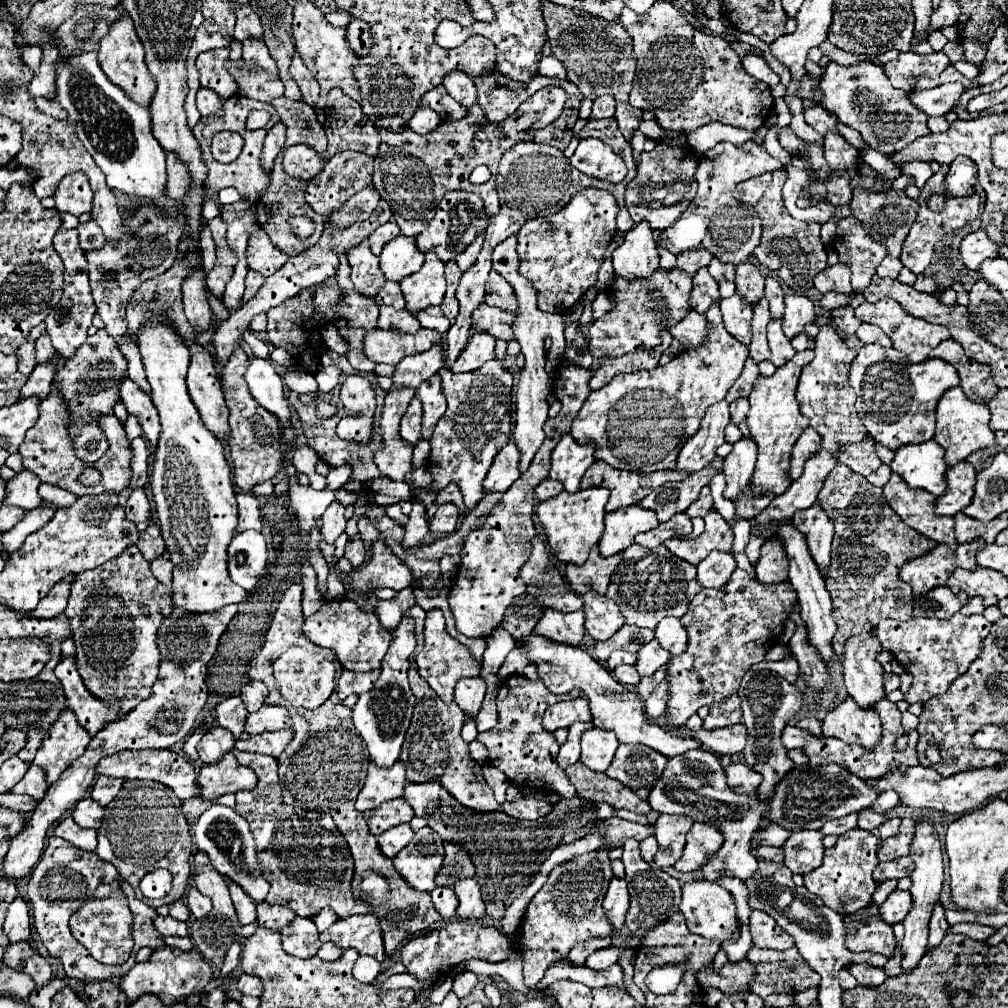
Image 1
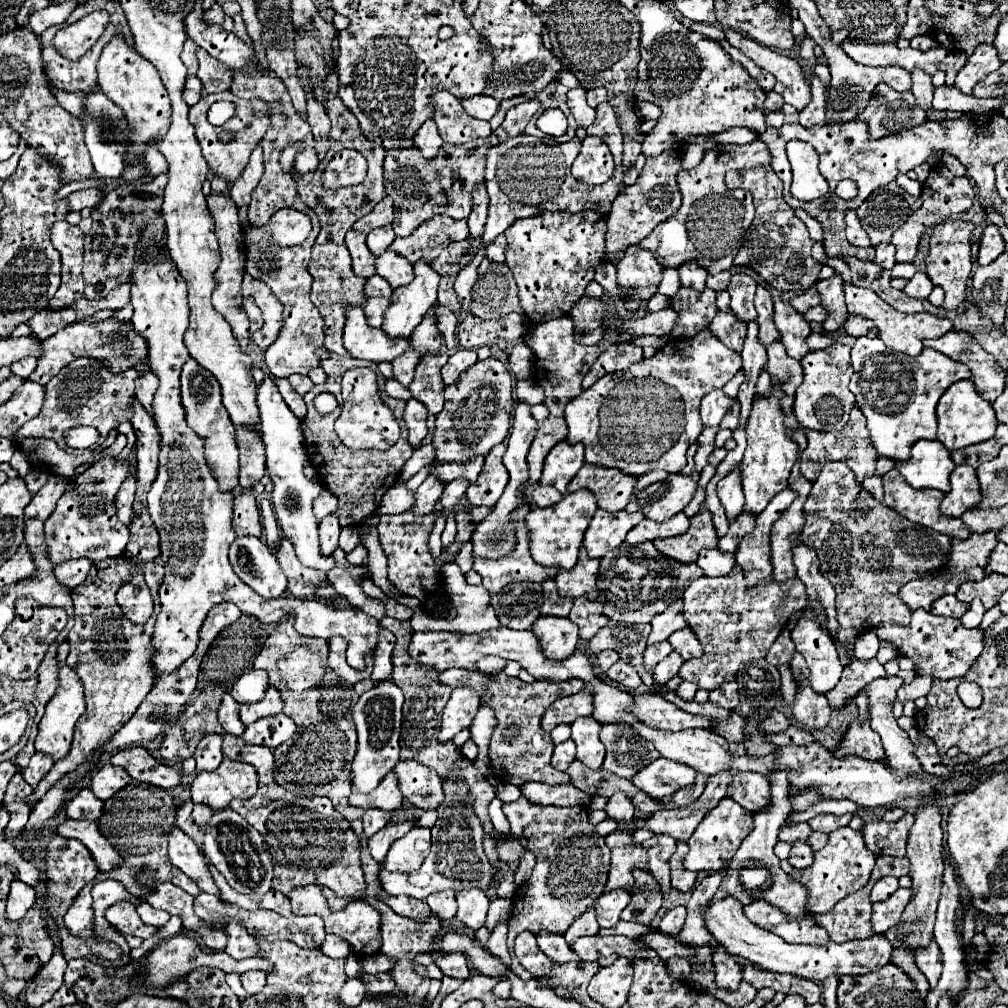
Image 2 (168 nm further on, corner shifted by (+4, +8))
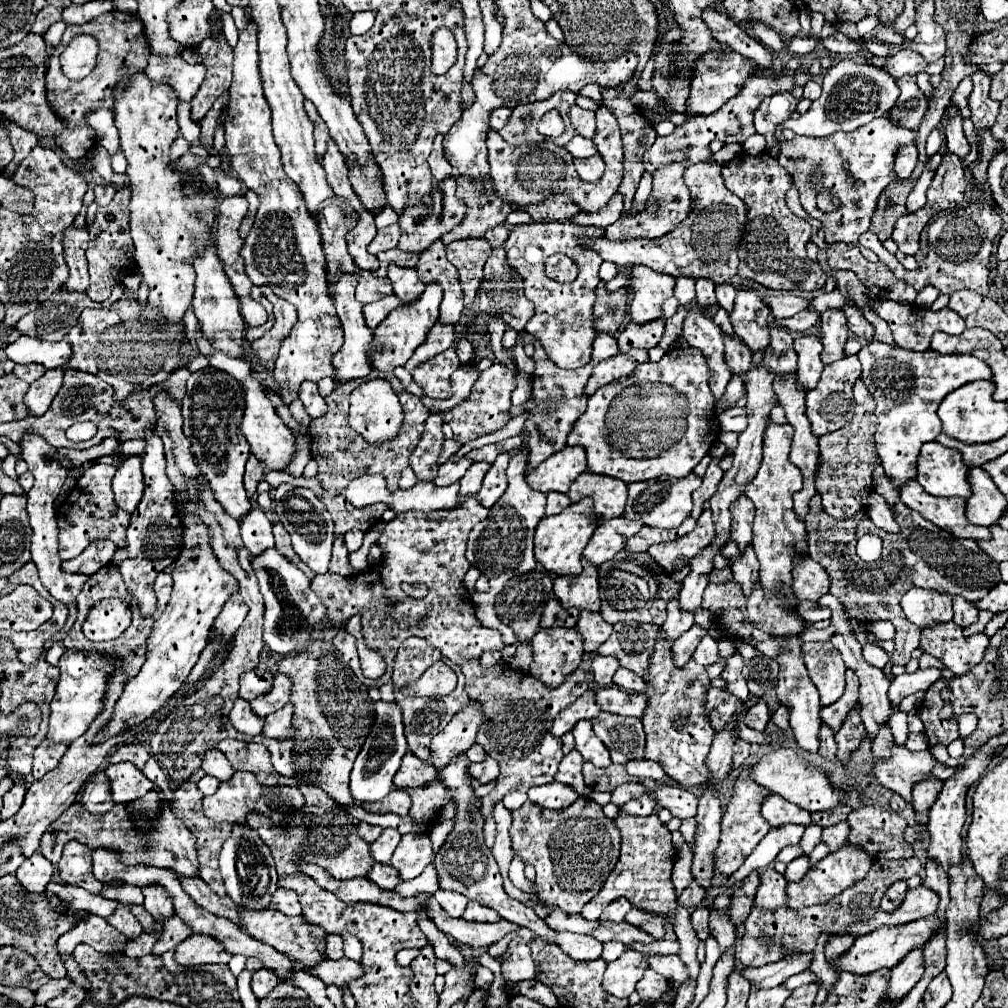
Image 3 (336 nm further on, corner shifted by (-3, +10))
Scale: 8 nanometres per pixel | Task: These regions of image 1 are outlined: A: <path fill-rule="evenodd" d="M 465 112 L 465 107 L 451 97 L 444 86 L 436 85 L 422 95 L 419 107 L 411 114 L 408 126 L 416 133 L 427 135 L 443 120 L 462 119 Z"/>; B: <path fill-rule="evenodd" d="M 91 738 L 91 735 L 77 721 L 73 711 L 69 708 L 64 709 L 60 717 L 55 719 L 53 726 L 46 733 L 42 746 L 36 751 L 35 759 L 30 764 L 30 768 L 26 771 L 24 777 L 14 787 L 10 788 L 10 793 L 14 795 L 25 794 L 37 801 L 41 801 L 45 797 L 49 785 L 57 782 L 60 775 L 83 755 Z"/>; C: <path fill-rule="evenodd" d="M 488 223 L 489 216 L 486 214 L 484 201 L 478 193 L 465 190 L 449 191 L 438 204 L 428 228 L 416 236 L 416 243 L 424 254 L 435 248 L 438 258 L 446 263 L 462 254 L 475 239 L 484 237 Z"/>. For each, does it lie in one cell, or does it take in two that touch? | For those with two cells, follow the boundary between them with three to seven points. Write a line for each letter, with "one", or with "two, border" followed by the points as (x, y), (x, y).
A: two, border (419, 106), (429, 106), (443, 119)
B: two, border (32, 762), (43, 771), (44, 780), (48, 786)
C: one

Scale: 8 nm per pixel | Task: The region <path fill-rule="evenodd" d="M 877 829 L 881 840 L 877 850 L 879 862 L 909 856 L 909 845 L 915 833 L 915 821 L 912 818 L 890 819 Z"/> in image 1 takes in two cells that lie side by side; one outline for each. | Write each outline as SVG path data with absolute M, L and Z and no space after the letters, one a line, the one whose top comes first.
M895 818L886 821L886 823L884 823L883 825L880 825L880 827L877 828L880 840L884 841L889 837L896 835L896 833L898 833L898 829L900 828L900 823L901 820Z
M912 818L901 819L898 833L880 841L877 857L879 862L893 861L898 857L909 856L909 845L914 837L915 821Z

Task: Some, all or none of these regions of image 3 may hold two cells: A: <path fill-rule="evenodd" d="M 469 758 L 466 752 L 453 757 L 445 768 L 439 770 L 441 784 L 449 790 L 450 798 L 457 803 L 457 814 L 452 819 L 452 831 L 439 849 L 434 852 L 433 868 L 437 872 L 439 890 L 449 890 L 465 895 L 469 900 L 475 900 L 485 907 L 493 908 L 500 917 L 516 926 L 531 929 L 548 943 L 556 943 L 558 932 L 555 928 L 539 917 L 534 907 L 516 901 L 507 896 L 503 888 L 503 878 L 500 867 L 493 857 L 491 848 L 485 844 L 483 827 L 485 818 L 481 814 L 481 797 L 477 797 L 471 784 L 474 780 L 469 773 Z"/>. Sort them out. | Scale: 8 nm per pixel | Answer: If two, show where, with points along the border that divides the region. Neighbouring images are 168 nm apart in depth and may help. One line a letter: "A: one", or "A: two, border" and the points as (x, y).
A: one

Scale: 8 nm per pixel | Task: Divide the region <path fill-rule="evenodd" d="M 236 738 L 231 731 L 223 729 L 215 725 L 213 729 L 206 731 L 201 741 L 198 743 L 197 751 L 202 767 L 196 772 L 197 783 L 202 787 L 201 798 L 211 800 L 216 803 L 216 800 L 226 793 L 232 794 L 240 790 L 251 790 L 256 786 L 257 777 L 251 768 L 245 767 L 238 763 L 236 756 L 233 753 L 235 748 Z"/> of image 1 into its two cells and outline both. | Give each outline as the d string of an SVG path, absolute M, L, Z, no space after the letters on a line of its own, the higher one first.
M215 725L206 731L198 743L197 751L202 764L218 763L227 751L235 748L236 738L231 731Z
M233 750L227 751L218 763L202 764L196 772L197 783L202 787L201 798L216 800L226 793L232 794L240 790L251 790L256 786L257 777L251 768L238 763Z

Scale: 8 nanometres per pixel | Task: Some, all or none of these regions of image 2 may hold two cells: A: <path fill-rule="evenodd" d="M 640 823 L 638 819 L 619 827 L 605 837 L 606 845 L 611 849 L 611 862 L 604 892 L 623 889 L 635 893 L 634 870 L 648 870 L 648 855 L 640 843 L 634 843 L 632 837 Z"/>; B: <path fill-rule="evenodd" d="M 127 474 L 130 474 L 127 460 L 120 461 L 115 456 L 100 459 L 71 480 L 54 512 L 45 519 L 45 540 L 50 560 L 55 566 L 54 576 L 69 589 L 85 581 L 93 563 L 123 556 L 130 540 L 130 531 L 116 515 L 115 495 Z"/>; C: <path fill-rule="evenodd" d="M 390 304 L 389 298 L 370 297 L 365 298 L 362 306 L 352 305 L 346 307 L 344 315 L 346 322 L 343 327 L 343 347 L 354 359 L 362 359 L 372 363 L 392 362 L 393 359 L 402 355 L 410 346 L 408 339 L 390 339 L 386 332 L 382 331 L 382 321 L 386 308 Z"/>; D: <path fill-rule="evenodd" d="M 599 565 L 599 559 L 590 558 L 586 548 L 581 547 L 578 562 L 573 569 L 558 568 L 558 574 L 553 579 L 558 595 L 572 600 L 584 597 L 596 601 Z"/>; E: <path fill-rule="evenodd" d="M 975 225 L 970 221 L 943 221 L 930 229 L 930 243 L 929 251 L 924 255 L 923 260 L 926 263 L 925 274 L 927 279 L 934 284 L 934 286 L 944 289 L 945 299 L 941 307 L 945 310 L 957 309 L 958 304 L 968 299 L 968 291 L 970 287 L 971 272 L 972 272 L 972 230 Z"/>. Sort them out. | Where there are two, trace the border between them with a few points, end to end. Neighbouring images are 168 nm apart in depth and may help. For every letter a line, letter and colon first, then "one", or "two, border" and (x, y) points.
A: one
B: two, border (93, 562), (86, 556), (81, 556), (65, 560), (55, 566)
C: two, border (361, 306), (365, 320), (371, 326), (380, 328)
D: one
E: one

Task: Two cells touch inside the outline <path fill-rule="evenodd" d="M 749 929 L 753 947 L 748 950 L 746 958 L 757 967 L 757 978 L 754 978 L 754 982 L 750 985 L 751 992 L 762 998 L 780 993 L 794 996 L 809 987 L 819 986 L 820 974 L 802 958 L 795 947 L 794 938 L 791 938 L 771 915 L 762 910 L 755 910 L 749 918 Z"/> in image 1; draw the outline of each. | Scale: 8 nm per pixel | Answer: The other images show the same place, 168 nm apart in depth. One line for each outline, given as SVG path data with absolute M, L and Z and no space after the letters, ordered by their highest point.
M755 910L749 918L753 946L762 949L785 950L795 946L794 938L788 935L771 915Z
M753 946L748 950L746 958L754 964L754 967L757 967L757 978L754 978L754 982L750 985L750 991L759 997L765 998L780 993L794 996L809 987L817 988L821 983L820 974L808 965L795 946L785 950L762 949Z

